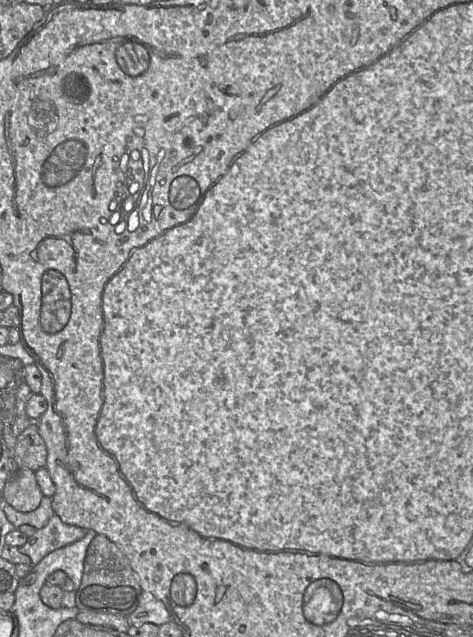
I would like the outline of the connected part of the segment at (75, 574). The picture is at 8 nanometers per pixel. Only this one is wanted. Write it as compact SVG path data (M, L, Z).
M87 531L83 538L49 553L33 567L40 586L53 572L63 571L74 583L73 591L76 591L81 584L88 546L95 535L94 531Z

